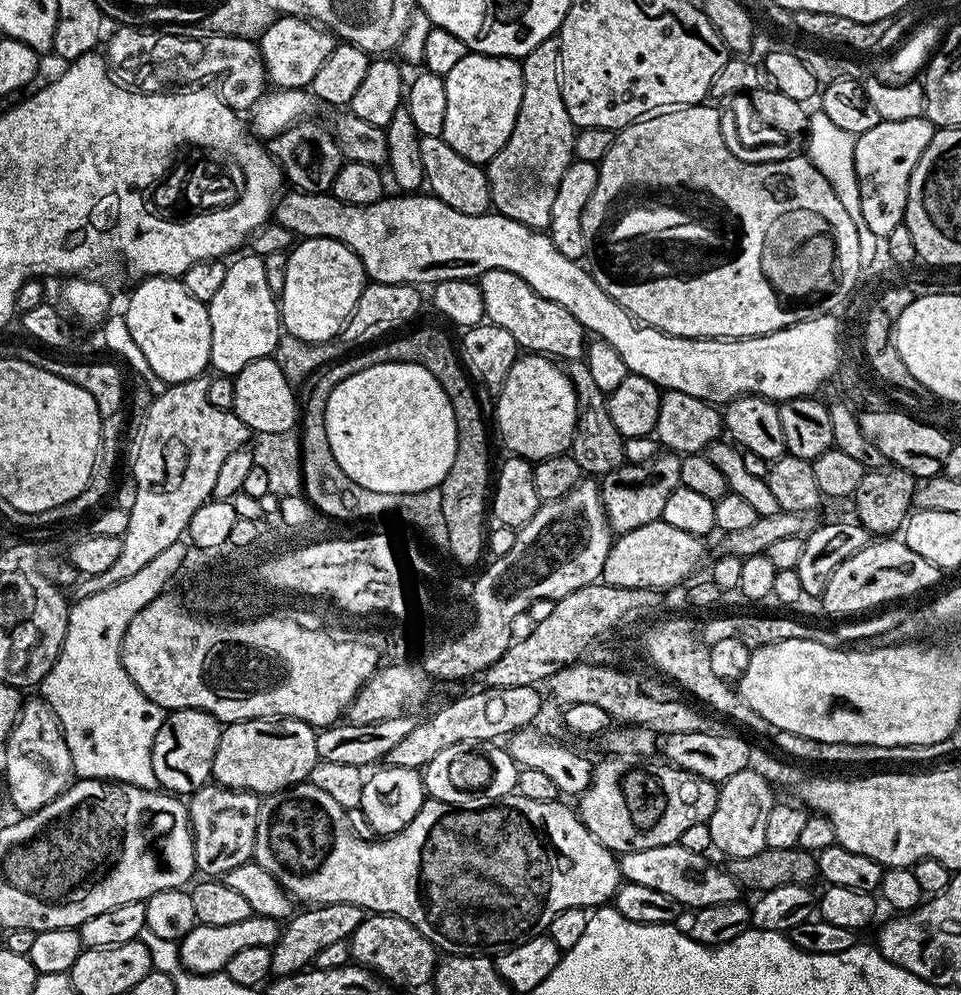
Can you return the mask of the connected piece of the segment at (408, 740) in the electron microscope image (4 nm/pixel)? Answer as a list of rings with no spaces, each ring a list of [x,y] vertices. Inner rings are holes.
[[[537,687],[481,688],[442,707],[434,716],[419,721],[414,730],[402,738],[385,756],[385,763],[393,768],[423,769],[441,750],[462,741],[497,741],[529,727],[542,708],[541,692]]]

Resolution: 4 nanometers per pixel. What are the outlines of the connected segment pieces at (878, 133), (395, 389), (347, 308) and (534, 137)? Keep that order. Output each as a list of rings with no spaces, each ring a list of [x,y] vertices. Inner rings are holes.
[[[928,117],[902,118],[902,122],[881,120],[878,126],[866,130],[856,137],[854,146],[854,170],[858,174],[858,186],[862,198],[862,218],[866,218],[866,226],[870,226],[871,233],[878,238],[886,238],[894,226],[904,223],[904,214],[908,211],[908,187],[910,174],[914,174],[914,166],[918,166],[918,158],[930,146],[930,138],[935,134],[937,127],[931,124]]]
[[[406,362],[375,364],[366,370],[358,370],[358,374],[350,374],[350,378],[338,382],[338,386],[334,386],[334,390],[326,402],[326,438],[330,438],[330,450],[334,450],[334,462],[338,462],[338,466],[342,466],[342,470],[346,470],[346,474],[350,474],[350,478],[354,478],[354,482],[358,482],[358,486],[366,486],[366,490],[378,490],[382,494],[421,492],[445,483],[456,457],[456,423],[452,403],[446,390],[442,390],[438,378],[434,378],[434,374],[430,374],[430,370]]]
[[[330,238],[301,239],[288,252],[286,282],[278,293],[283,331],[294,338],[302,338],[302,342],[337,339],[351,318],[365,285],[362,262],[345,244]]]
[[[553,38],[538,42],[530,54],[522,58],[522,106],[518,106],[518,118],[514,122],[514,130],[510,130],[510,138],[494,154],[494,158],[486,165],[488,174],[488,195],[490,204],[501,216],[514,222],[522,222],[522,226],[530,226],[537,230],[546,230],[550,226],[550,214],[554,210],[554,198],[558,195],[558,182],[562,182],[562,174],[574,159],[574,142],[578,131],[566,110],[566,102],[560,89],[560,41]]]

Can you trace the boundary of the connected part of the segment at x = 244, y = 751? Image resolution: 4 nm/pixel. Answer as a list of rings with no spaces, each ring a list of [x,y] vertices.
[[[289,716],[262,720],[233,719],[223,725],[220,733],[217,752],[213,758],[211,779],[224,788],[255,794],[282,792],[294,784],[305,783],[318,761],[316,734],[317,729],[313,728],[312,725]]]

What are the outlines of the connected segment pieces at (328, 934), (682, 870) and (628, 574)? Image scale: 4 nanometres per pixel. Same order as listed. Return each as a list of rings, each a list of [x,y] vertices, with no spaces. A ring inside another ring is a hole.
[[[350,902],[317,904],[305,907],[303,910],[305,912],[297,911],[281,927],[280,938],[271,947],[273,977],[302,972],[305,968],[315,965],[318,954],[322,953],[326,946],[333,945],[334,942],[347,941],[356,925],[363,922],[366,915],[365,909],[354,906]]]
[[[678,842],[649,850],[623,853],[618,860],[625,881],[648,886],[674,898],[684,908],[695,910],[741,899],[742,888],[723,867],[710,864],[708,858],[682,847]]]
[[[664,519],[619,533],[606,554],[603,583],[623,588],[672,588],[682,583],[703,562],[704,543],[701,537],[686,534],[686,530],[670,526]]]

